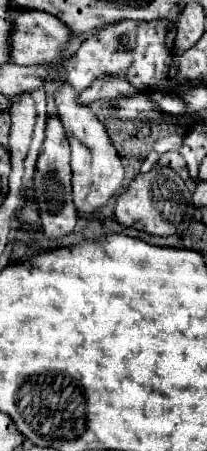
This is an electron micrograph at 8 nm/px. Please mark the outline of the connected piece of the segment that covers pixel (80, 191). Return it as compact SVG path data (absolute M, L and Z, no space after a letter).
M62 84L62 88L54 92L54 102L72 148L72 192L76 210L80 214L92 214L96 208L104 206L114 194L118 194L118 190L122 190L124 184L122 158L112 140L108 138L108 132L104 124L98 120L98 116L88 106L78 102L76 90Z

